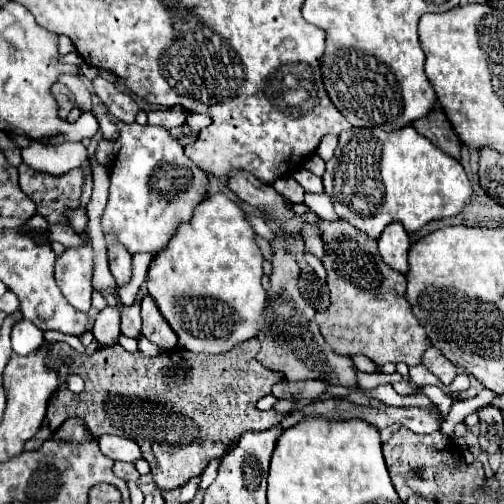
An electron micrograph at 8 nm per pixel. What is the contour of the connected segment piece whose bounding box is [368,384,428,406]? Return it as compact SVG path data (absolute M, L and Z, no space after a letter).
M382 384L378 388L368 390L368 396L384 402L386 406L428 406L428 398L426 396L400 396L396 394L396 390L392 388L392 384Z

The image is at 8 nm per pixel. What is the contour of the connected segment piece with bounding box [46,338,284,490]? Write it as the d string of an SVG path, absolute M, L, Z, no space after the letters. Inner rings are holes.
M256 338L238 344L236 348L224 352L224 354L196 354L190 350L168 350L160 352L152 358L144 356L140 350L136 352L126 352L120 344L112 346L100 346L92 354L80 354L74 348L70 348L64 342L56 342L50 348L48 354L48 364L54 372L58 372L60 388L58 392L52 394L52 400L48 400L48 412L46 418L50 422L52 430L58 430L60 424L64 424L68 418L82 418L90 432L98 438L102 434L116 434L122 438L134 440L146 462L152 468L154 482L158 484L160 490L172 490L178 486L184 486L192 476L200 476L208 462L212 458L218 458L226 452L230 442L244 434L244 432L258 432L258 430L268 430L276 424L282 422L284 414L278 414L276 410L260 412L256 408L256 402L270 394L270 388L282 380L280 372L272 372L264 368L258 360L256 354L260 350L260 342ZM60 352L66 352L72 356L72 366L64 366L62 360L58 358ZM70 372L76 372L78 376L84 378L84 390L80 394L72 394L66 388L66 376Z

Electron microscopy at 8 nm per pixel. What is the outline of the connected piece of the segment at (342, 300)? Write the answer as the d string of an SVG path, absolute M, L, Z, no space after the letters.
M320 218L320 236L326 250L322 266L326 268L330 306L316 314L316 322L328 346L344 356L364 354L376 366L386 362L406 362L408 366L420 364L430 342L404 298L406 276L388 268L378 256L376 240L344 218L334 222Z

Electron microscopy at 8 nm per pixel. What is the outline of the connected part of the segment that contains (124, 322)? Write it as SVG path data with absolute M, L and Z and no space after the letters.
M138 302L120 308L120 330L122 330L122 334L126 334L130 338L138 338L138 334L142 330L140 304Z

